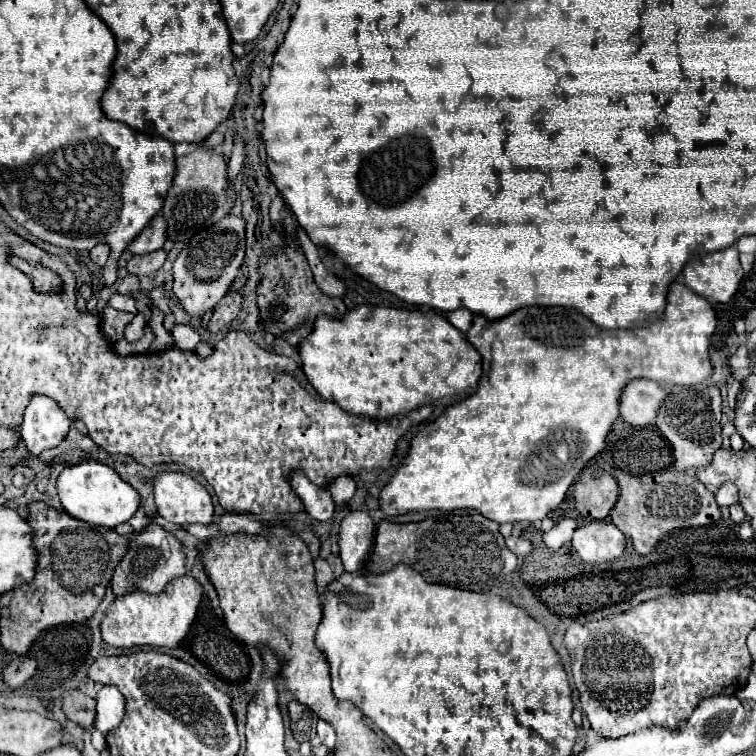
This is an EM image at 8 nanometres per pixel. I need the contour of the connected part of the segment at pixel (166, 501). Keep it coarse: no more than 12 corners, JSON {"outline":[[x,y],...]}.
{"outline":[[184,473],[154,477],[158,515],[210,525],[210,493]]}

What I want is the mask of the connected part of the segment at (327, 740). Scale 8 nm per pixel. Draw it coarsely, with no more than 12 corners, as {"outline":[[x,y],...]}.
{"outline":[[318,721],[318,739],[332,749],[334,729]]}

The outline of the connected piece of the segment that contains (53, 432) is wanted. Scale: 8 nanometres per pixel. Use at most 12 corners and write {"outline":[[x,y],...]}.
{"outline":[[34,393],[20,435],[32,455],[58,445],[70,429],[64,409]]}

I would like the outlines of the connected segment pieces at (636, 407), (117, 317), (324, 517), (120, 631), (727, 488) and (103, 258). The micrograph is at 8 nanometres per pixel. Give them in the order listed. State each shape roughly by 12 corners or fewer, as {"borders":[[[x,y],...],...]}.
{"borders":[[[650,379],[632,381],[620,397],[630,425],[650,425],[668,391]],[[104,307],[102,333],[116,343],[124,327],[132,321],[132,313],[118,313]],[[292,473],[292,489],[304,509],[318,521],[334,515],[328,489]],[[192,575],[164,593],[118,597],[100,625],[112,647],[174,649],[204,587]],[[724,483],[716,491],[720,507],[738,503],[738,489],[732,483]],[[98,243],[90,259],[104,267],[110,257],[108,243]]]}

